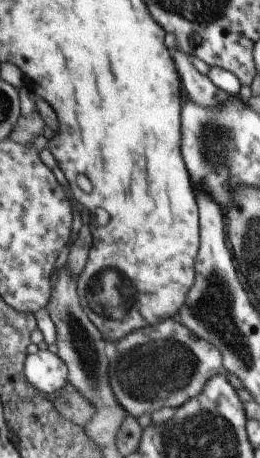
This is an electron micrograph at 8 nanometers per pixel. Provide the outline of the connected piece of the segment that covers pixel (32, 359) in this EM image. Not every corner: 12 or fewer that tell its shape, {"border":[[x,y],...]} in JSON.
{"border":[[48,350],[25,361],[25,377],[47,397],[69,384],[65,363]]}

